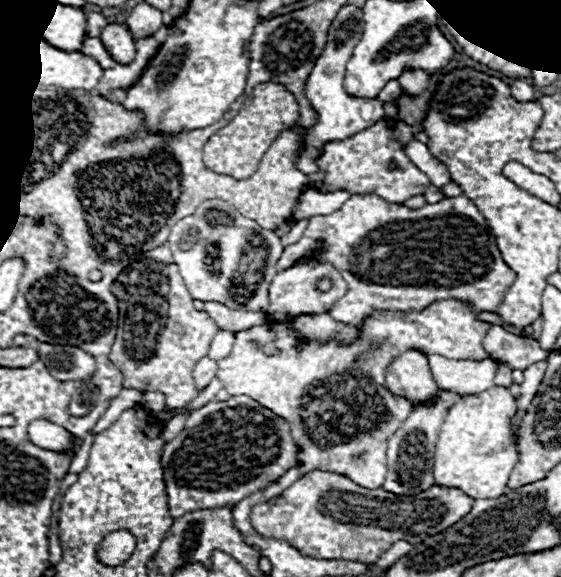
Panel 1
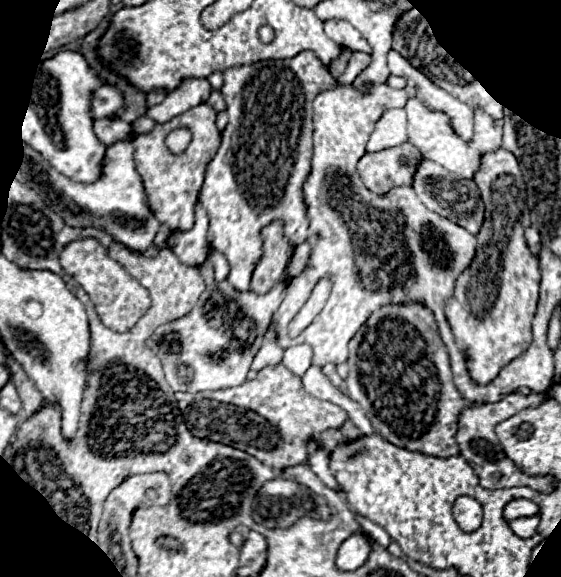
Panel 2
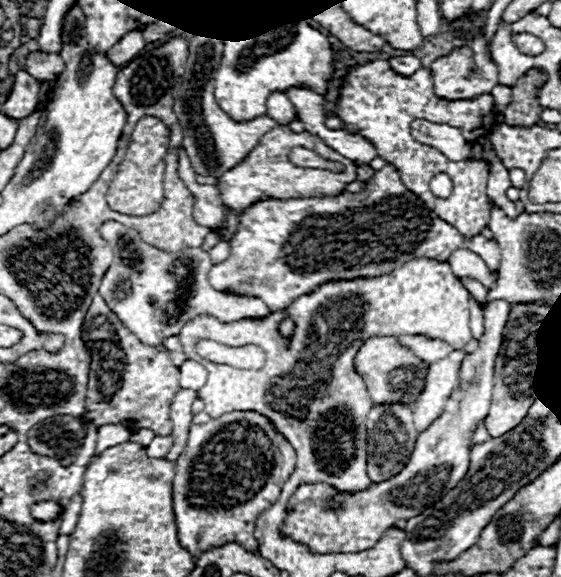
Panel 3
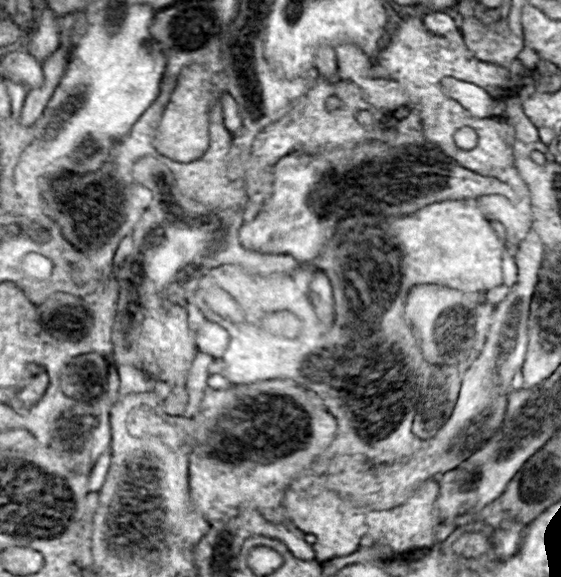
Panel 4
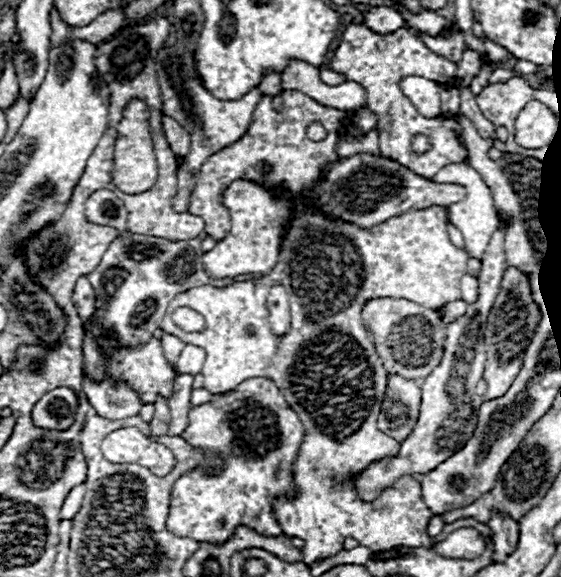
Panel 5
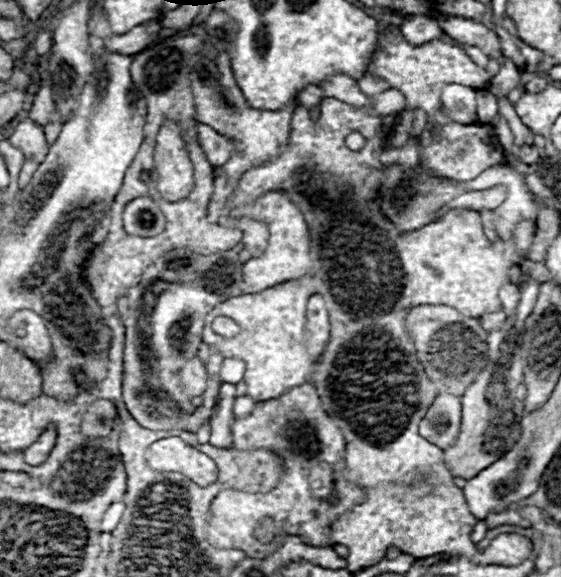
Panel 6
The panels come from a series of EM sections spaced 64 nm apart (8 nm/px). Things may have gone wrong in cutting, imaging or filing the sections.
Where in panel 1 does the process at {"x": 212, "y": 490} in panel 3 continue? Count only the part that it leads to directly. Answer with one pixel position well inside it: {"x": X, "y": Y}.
{"x": 228, "y": 451}

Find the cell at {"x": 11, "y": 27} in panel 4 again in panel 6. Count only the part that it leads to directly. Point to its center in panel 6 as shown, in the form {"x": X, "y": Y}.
{"x": 3, "y": 109}

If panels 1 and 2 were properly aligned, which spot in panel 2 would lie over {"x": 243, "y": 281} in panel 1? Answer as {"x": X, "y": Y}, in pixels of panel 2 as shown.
{"x": 239, "y": 327}

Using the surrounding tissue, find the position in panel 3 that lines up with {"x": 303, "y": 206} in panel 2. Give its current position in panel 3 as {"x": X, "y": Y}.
{"x": 306, "y": 298}

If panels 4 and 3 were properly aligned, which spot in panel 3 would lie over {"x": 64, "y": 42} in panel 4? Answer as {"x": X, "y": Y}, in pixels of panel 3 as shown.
{"x": 40, "y": 108}

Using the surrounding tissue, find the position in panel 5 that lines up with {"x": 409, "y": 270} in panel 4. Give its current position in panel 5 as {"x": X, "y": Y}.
{"x": 365, "y": 282}

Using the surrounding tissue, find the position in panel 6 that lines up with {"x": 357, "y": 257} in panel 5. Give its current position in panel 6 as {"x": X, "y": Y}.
{"x": 396, "y": 264}

